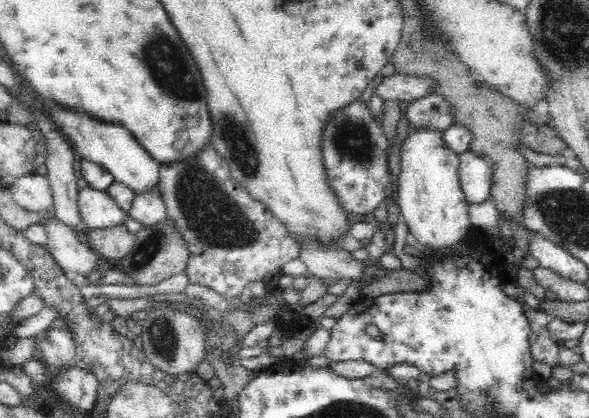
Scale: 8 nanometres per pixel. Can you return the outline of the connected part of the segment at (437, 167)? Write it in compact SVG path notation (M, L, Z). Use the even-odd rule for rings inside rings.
M416 129L401 146L402 172L398 178L396 202L408 231L420 246L432 252L452 250L468 236L468 202L460 188L458 155L444 147L442 131Z

